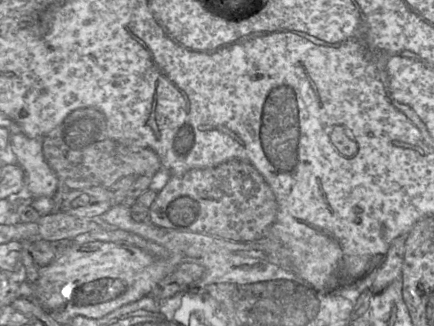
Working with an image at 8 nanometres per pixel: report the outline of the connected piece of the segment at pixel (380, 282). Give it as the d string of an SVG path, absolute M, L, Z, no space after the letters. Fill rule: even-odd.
M408 233L394 239L382 264L370 274L370 291L376 295L384 291L394 280L402 278L405 242Z

